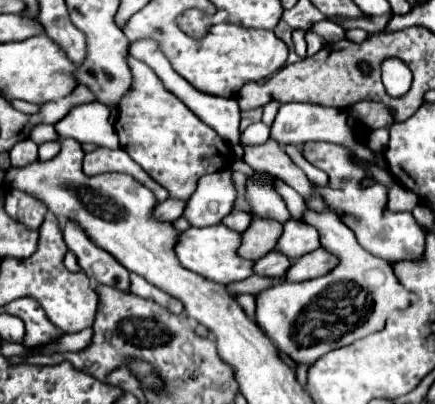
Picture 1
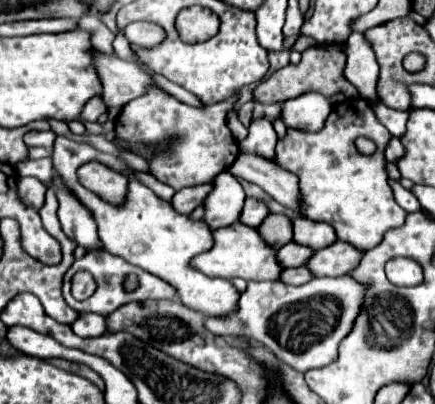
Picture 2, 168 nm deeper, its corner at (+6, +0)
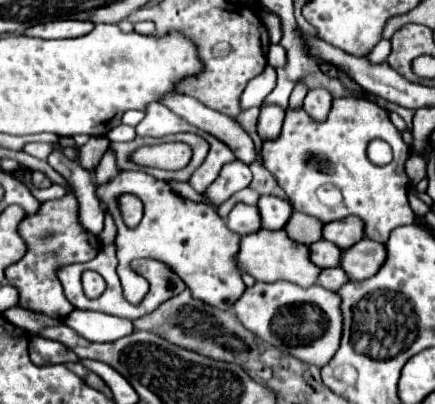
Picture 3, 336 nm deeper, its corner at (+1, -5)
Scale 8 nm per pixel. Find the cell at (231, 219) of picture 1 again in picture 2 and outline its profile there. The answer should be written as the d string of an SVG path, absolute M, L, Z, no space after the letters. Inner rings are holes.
M247 198L245 200L245 208L241 212L241 222L247 224L247 226L261 226L261 222L267 218L269 214L269 208L265 206L263 200L255 200L255 198Z

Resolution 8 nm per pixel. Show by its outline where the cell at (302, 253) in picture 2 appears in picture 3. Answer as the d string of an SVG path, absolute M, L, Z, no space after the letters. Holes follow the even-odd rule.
M316 241L312 243L310 247L310 261L320 267L320 269L326 269L326 267L338 267L338 259L342 255L342 251L338 247L334 247L334 243L326 243L326 241Z

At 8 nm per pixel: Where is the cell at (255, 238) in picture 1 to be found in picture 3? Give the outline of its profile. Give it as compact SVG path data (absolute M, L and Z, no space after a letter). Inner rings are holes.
M294 211L288 223L284 225L284 231L292 241L310 245L322 237L322 223L318 223L318 219L310 219L310 215L302 215Z

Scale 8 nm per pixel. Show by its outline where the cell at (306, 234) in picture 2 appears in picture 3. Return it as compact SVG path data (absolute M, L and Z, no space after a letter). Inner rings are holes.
M346 217L326 223L322 227L322 239L334 243L336 247L342 247L344 251L362 239L362 221L358 217Z

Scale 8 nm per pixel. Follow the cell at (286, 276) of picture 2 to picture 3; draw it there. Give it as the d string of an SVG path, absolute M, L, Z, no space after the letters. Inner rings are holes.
M340 267L322 269L320 275L318 275L318 281L316 281L316 285L330 289L330 291L338 291L344 283L348 283L348 279L346 279L346 273Z

